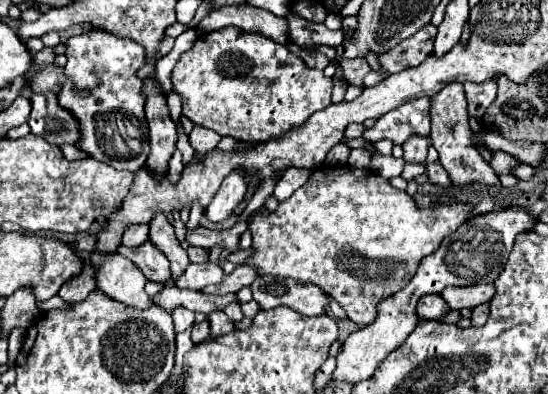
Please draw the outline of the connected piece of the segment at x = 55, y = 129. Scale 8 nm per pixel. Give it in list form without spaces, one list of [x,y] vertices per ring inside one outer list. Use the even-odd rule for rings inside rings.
[[[31,95],[29,127],[33,135],[45,137],[53,145],[75,145],[79,141],[79,125],[69,111],[57,105],[53,95]]]

